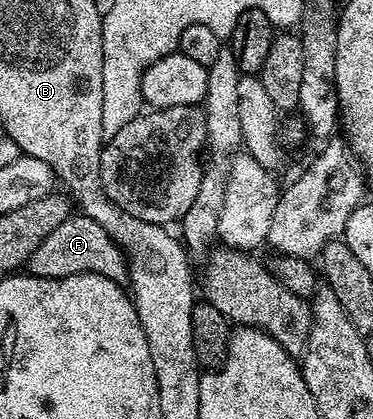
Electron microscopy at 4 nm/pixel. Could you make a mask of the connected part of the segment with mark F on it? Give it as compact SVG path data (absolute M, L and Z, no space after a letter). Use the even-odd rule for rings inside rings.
M82 215L68 217L61 227L49 231L49 235L33 251L27 261L26 272L32 277L68 277L78 273L100 273L120 283L128 280L127 255L116 245L115 240L93 219Z

